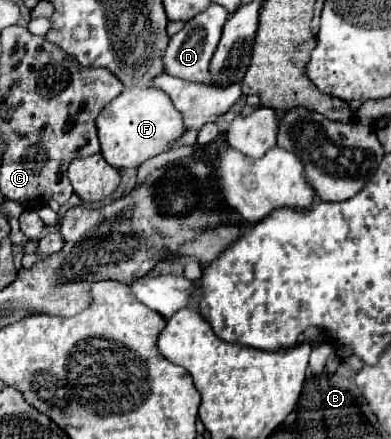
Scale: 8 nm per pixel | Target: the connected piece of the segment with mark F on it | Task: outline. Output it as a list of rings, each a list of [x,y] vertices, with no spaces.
[[[127,86],[109,102],[97,116],[97,132],[101,142],[101,154],[113,168],[137,168],[145,160],[161,154],[183,132],[183,118],[171,104],[169,96],[159,88]]]

